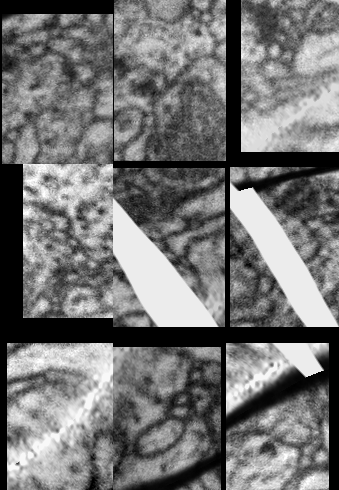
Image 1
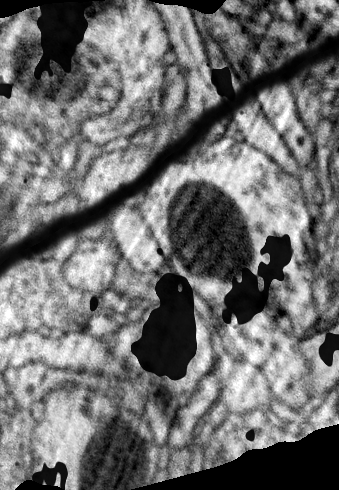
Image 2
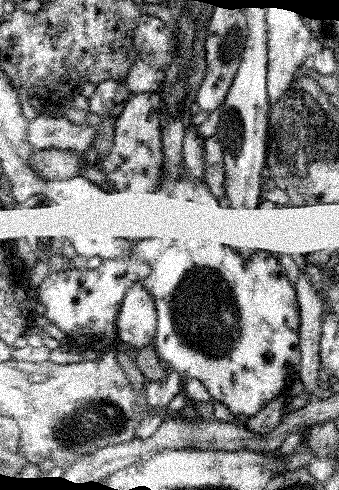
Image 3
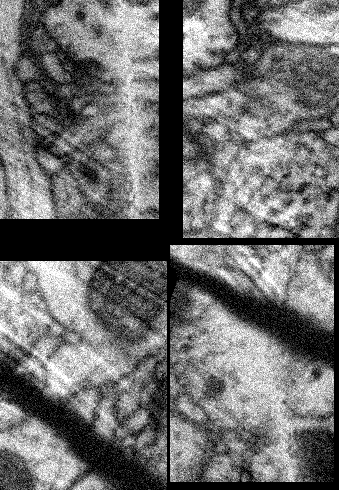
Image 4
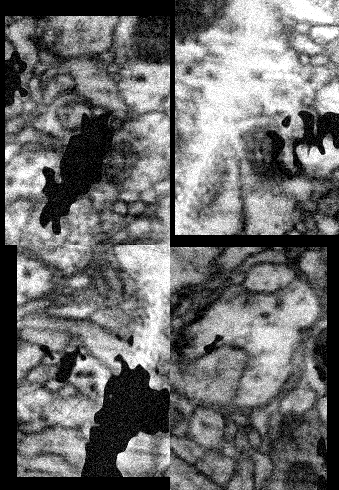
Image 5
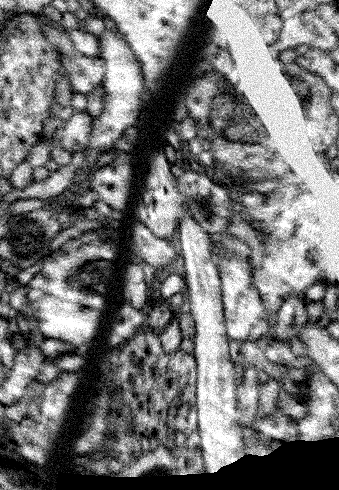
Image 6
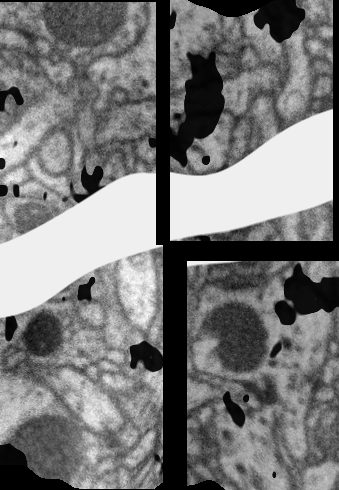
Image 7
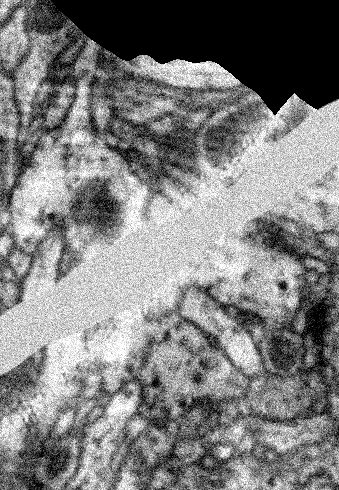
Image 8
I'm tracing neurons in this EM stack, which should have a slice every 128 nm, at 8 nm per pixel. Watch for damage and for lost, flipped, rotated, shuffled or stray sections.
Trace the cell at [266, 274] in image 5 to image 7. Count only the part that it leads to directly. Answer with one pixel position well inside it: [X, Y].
[136, 281]

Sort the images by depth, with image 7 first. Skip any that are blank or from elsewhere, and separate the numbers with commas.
7, 2, 4, 3, 8, 1, 6, 5

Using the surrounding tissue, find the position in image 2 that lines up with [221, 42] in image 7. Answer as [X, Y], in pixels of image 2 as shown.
[179, 47]

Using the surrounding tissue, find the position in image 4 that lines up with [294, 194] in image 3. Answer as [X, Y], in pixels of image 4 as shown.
[246, 77]

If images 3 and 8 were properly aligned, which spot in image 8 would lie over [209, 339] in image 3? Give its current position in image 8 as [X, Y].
[96, 186]

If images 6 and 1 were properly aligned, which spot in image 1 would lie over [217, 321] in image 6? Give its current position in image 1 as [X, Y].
[330, 133]

